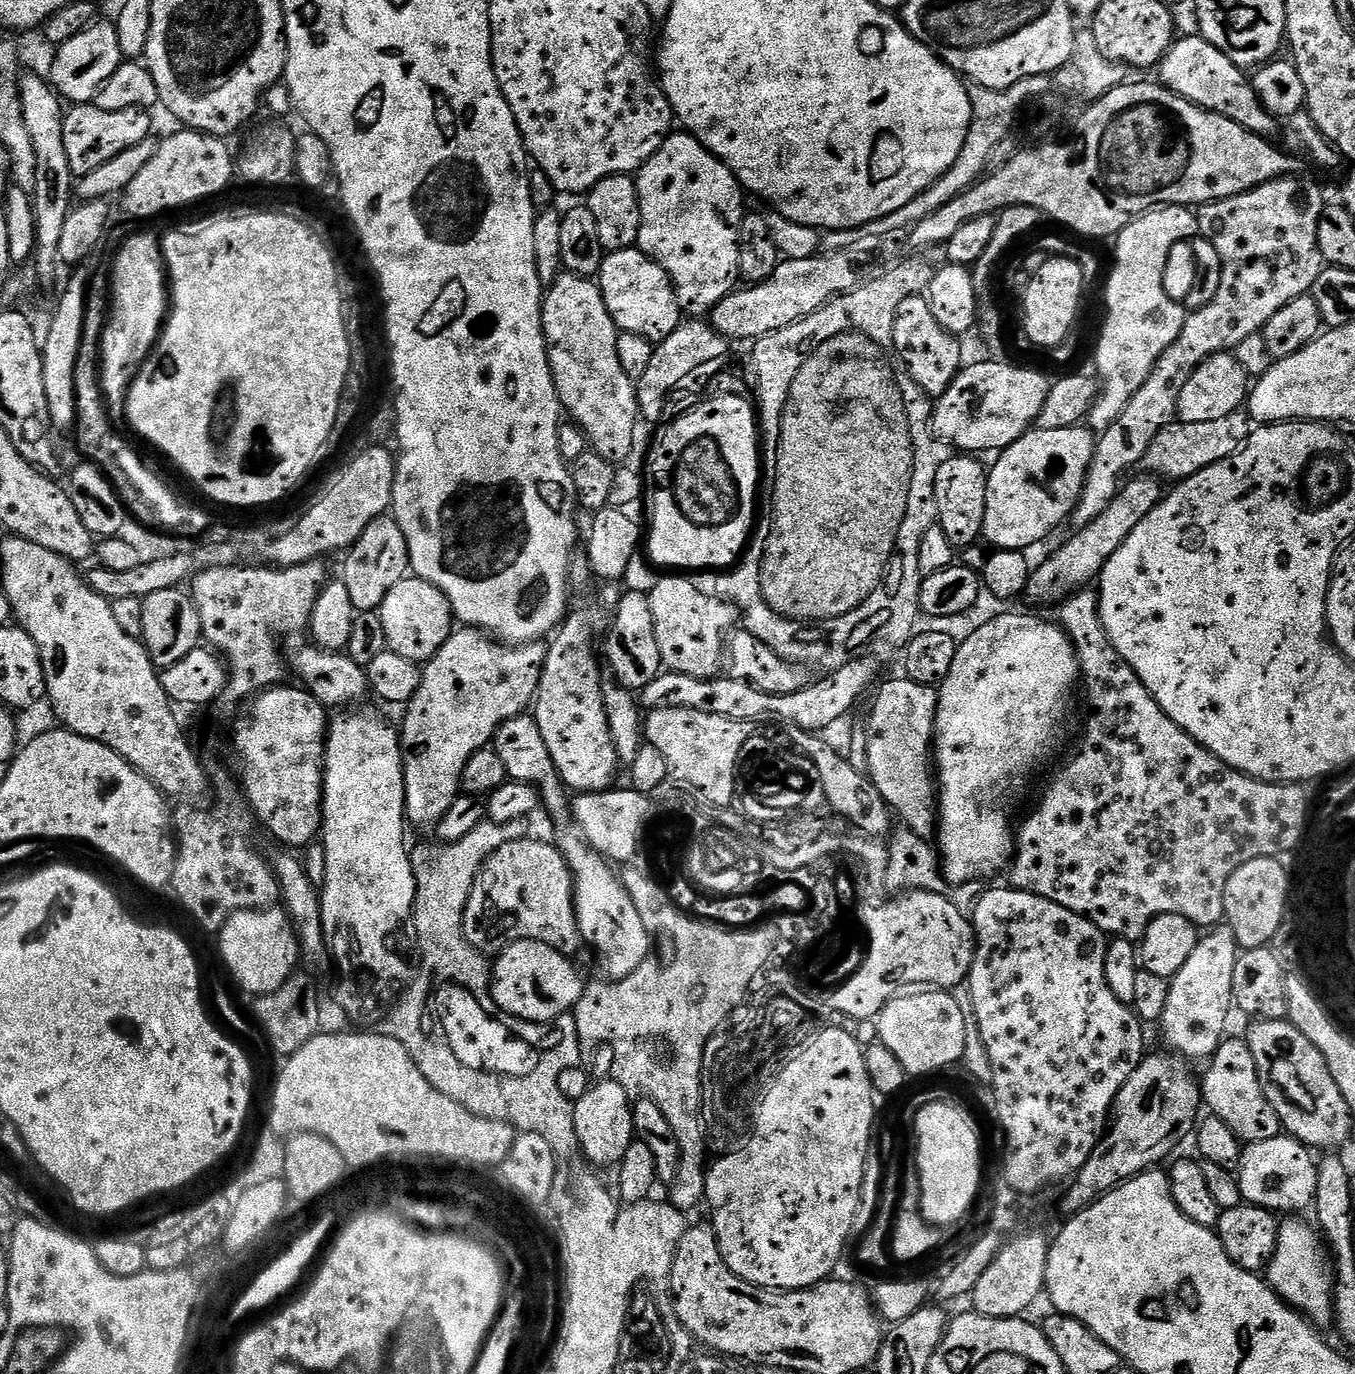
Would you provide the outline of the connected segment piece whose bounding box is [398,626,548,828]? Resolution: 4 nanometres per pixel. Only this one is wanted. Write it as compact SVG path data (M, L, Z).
M461 627L422 668L418 694L406 705L404 725L399 725L400 749L404 755L404 811L409 825L436 825L452 808L462 792L464 771L475 752L489 747L496 732L515 716L523 716L533 707L540 675L546 662L548 644L505 644L497 642L481 629Z

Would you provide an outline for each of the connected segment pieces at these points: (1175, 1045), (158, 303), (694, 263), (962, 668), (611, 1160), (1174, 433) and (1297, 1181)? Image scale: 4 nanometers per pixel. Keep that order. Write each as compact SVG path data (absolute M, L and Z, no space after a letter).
M1213 927L1207 934L1201 935L1194 946L1194 954L1186 958L1186 966L1172 977L1164 1017L1158 1024L1164 1027L1164 1040L1177 1057L1188 1062L1207 1061L1218 1050L1220 1041L1225 1039L1228 1011L1234 1008L1232 987L1237 955L1238 945L1231 928Z
M140 232L132 236L120 248L116 261L110 271L110 311L104 325L104 335L100 338L100 366L108 368L139 369L148 359L151 351L160 338L162 325L166 320L166 309L170 304L170 288L166 283L166 265L164 253L159 239L155 240L148 232Z
M680 130L680 133L678 132L669 135L664 145L646 161L643 168L640 169L638 175L635 177L636 192L640 195L640 238L638 247L641 252L645 252L654 262L658 262L658 266L662 266L662 270L666 270L666 274L672 279L672 285L676 291L676 300L680 303L681 309L689 317L700 318L705 314L711 313L712 307L718 302L722 302L722 298L729 296L737 287L738 281L736 281L736 276L739 277L741 275L740 223L744 221L746 215L746 207L744 208L744 196L746 197L746 192L745 189L741 188L740 181L737 180L734 173L702 141L696 139L695 136L689 134L687 131Z
M996 616L976 628L965 640L959 641L954 654L954 666L950 666L950 674L938 688L936 701L936 731L934 733L934 764L938 769L938 843L939 859L942 861L942 873L949 885L957 886L972 881L988 882L991 876L1005 871L1012 863L1014 855L1014 824L1008 817L1012 808L1012 799L1024 788L1028 780L1028 772L1036 768L1043 760L1048 760L1056 752L1056 747L1064 740L1064 727L1068 724L1068 707L1072 704L1072 691L1077 691L1081 679L1080 663L1076 660L1076 651L1072 639L1064 633L1064 629L1051 619L1039 620L1036 616Z
M614 1078L601 1084L593 1083L582 1098L574 1104L574 1130L577 1134L579 1151L589 1165L597 1169L619 1165L620 1159L634 1143L636 1127L632 1121L633 1097Z
M1247 411L1231 412L1226 418L1218 418L1215 422L1186 422L1180 420L1166 425L1162 434L1150 442L1150 450L1146 450L1142 468L1145 473L1165 481L1179 482L1198 474L1198 470L1206 470L1206 466L1214 466L1214 462L1222 462L1222 458L1230 458L1246 442L1250 417Z
M1281 1134L1270 1138L1266 1142L1254 1142L1247 1145L1240 1153L1238 1165L1238 1183L1240 1185L1241 1201L1249 1204L1257 1204L1260 1208L1266 1208L1269 1212L1277 1214L1300 1214L1303 1208L1311 1209L1316 1198L1318 1186L1317 1161L1312 1161L1313 1153L1307 1147L1295 1140L1292 1136Z

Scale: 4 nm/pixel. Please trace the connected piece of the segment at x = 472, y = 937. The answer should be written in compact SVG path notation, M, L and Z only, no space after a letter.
M527 838L506 842L484 861L476 881L469 887L468 900L464 903L464 939L485 954L495 953L514 940L537 940L558 950L558 954L575 957L575 952L582 948L582 941L576 908L572 905L573 887L572 871L555 843L543 844Z

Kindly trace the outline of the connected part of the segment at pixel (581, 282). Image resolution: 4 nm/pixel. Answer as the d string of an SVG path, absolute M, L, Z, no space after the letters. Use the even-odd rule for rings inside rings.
M565 271L547 289L542 300L544 310L544 341L548 344L548 361L556 383L560 407L570 415L571 423L579 425L591 451L613 462L624 462L636 444L636 420L641 419L635 383L618 362L618 329L595 279Z

